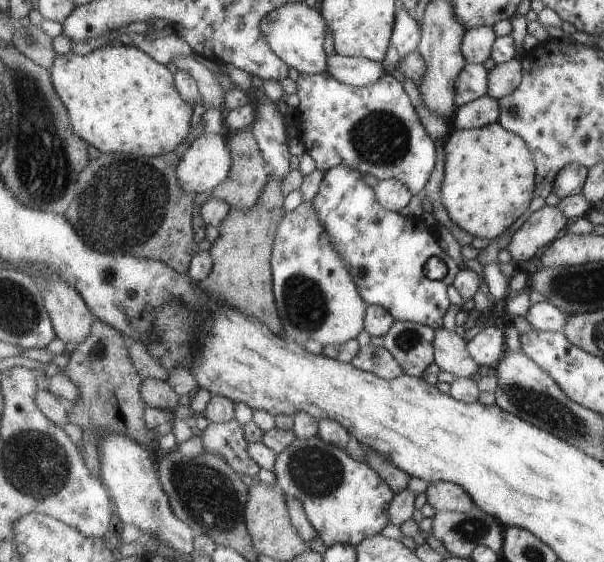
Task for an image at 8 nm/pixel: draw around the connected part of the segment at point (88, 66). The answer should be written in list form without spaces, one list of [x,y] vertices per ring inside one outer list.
[[[107,44],[85,55],[71,51],[59,54],[53,62],[51,75],[55,89],[67,106],[75,131],[87,143],[103,149],[103,153],[160,156],[175,151],[175,147],[189,135],[193,106],[179,93],[174,73],[133,45]]]

